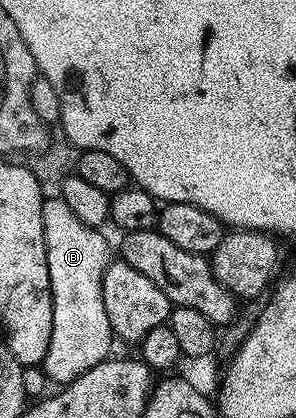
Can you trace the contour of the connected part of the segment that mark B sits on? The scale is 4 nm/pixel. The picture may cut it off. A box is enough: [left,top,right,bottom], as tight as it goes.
[42,196,112,384]

